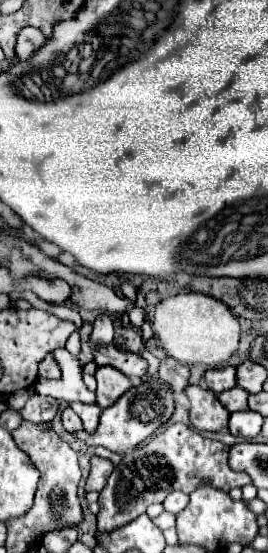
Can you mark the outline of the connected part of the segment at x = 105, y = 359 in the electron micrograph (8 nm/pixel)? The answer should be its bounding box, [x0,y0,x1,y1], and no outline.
[94,345,148,377]

